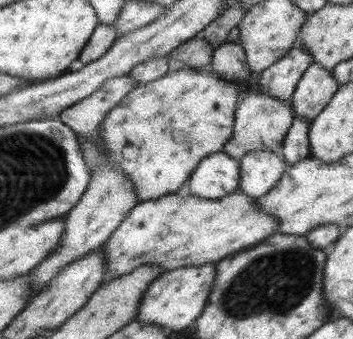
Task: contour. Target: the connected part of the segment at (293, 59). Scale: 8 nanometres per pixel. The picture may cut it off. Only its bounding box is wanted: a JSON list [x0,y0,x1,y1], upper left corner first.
[259,44,313,100]

